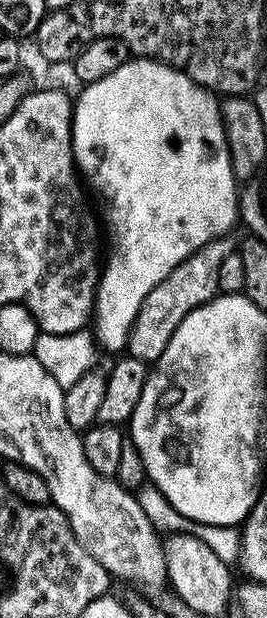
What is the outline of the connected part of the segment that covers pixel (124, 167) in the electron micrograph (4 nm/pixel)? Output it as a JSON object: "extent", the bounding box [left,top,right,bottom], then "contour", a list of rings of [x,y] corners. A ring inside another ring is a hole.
{"extent":[72,56,238,351],"contour":[[[136,56],[126,64],[122,64],[118,72],[110,72],[110,76],[102,76],[102,80],[87,83],[81,90],[84,91],[81,92],[80,99],[78,97],[75,99],[72,111],[72,151],[76,157],[79,173],[85,179],[92,178],[93,188],[108,201],[108,234],[112,237],[112,251],[109,254],[107,251],[106,261],[100,272],[100,283],[96,285],[94,337],[101,351],[123,351],[128,345],[128,333],[138,316],[138,308],[142,308],[142,300],[146,300],[148,293],[158,284],[162,284],[162,280],[166,280],[166,276],[170,276],[170,272],[174,272],[174,268],[178,268],[182,260],[198,252],[198,248],[210,244],[216,238],[233,233],[232,225],[238,222],[238,183],[230,164],[230,152],[226,144],[226,132],[222,124],[217,95],[198,85],[194,80],[190,80],[190,76],[186,76],[181,70],[176,70],[164,62],[155,62],[153,58]]]}

